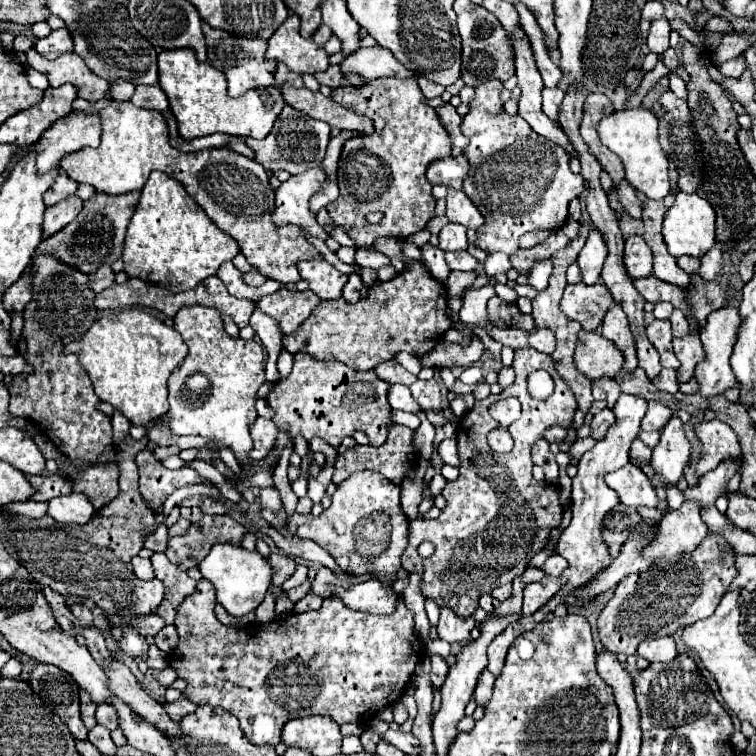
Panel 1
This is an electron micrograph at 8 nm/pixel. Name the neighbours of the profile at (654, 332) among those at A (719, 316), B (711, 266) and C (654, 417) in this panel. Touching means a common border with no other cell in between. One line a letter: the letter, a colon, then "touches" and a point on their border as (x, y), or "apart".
A: apart
B: apart
C: apart

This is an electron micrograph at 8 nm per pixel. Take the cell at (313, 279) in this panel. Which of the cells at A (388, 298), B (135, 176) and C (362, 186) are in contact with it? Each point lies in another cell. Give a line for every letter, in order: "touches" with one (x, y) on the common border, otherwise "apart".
A: touches (331, 299)
B: touches (301, 260)
C: apart

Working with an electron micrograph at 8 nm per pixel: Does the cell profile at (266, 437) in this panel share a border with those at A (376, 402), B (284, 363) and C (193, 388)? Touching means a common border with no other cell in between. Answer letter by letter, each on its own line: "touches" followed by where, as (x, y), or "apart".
A: touches (274, 423)
B: apart
C: touches (251, 438)

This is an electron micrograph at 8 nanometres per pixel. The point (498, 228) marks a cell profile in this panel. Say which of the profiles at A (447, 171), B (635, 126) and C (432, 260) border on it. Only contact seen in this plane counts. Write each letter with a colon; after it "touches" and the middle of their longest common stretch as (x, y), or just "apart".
A: touches (467, 170)
B: apart
C: apart

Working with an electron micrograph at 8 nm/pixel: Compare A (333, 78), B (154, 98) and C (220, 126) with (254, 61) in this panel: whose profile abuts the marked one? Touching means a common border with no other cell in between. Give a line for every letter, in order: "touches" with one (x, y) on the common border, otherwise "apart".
A: apart
B: apart
C: touches (227, 82)

